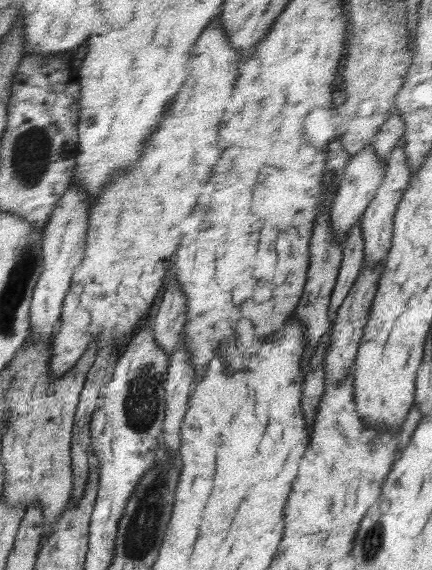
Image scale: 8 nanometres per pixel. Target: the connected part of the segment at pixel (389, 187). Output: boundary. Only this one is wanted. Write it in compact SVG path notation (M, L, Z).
M404 141L398 143L395 149L390 151L389 157L386 159L385 177L373 196L371 203L364 209L361 217L361 229L363 241L365 242L365 258L363 258L364 267L379 267L383 265L387 253L390 252L393 243L394 217L398 211L398 205L405 195L406 189L413 179L412 167L408 161L407 149L403 147Z

